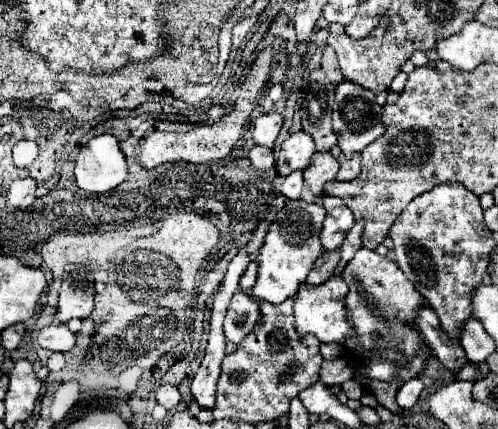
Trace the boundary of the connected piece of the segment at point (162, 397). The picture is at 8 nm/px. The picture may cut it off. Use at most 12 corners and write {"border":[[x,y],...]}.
{"border":[[172,384],[156,392],[156,402],[166,410],[180,404],[180,392]]}

